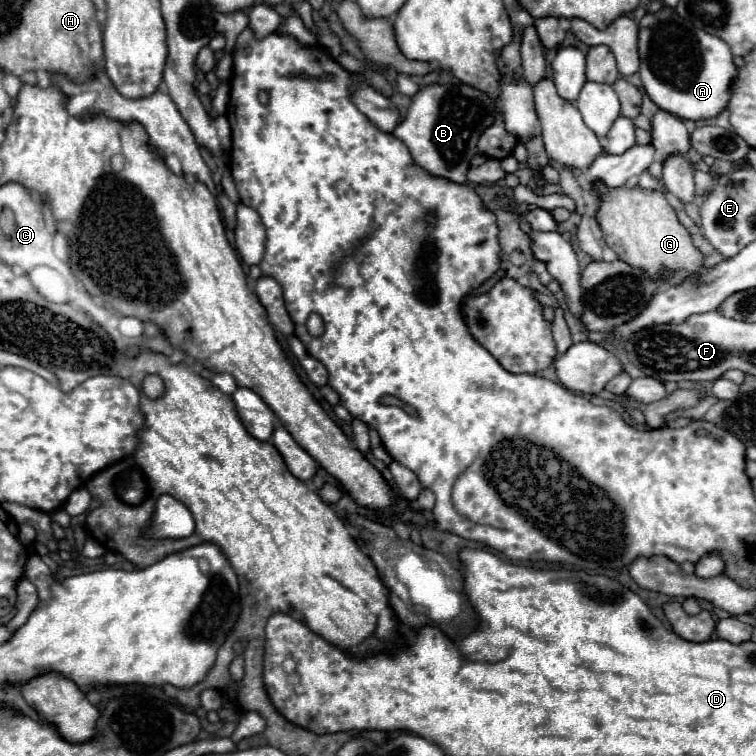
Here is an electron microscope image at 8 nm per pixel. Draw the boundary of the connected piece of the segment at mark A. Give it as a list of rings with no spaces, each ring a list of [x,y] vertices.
[[[663,6],[657,14],[645,14],[639,24],[639,54],[643,88],[661,110],[685,120],[711,120],[729,104],[729,88],[737,76],[729,46],[721,38],[687,24],[673,8]]]

